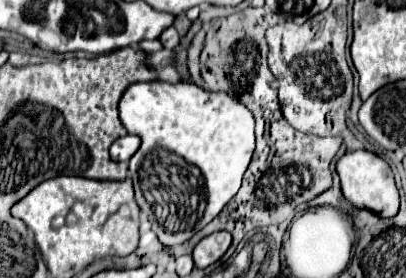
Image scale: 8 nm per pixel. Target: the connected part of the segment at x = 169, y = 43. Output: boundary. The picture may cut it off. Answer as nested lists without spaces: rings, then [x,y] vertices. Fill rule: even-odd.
[[[167,27],[167,31],[163,31],[163,35],[159,37],[159,41],[163,43],[165,49],[175,49],[179,45],[179,33],[175,31],[175,27]]]

